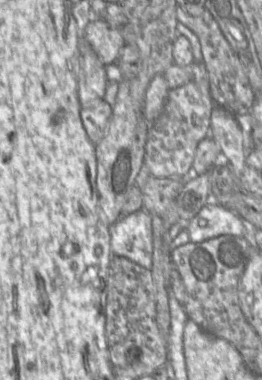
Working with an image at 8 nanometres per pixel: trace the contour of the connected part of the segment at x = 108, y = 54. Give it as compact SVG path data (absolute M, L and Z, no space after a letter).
M92 18L83 37L105 65L116 63L120 49L125 46L120 28L113 28L100 18Z

